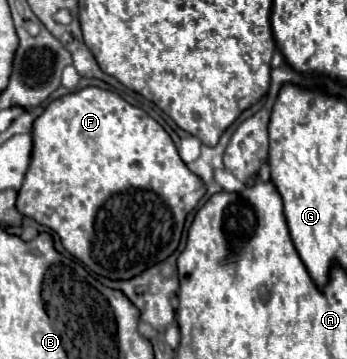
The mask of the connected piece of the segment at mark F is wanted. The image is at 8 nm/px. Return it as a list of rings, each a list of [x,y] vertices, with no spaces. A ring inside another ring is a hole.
[[[86,87],[86,89],[80,89],[76,93],[70,93],[70,95],[64,95],[56,101],[52,101],[44,113],[34,121],[34,131],[32,131],[32,139],[34,139],[34,149],[32,149],[32,161],[30,161],[30,167],[26,171],[26,177],[24,177],[24,183],[18,191],[18,211],[22,215],[28,215],[32,219],[36,219],[38,223],[54,229],[60,239],[62,239],[62,245],[68,253],[72,253],[74,257],[78,257],[84,265],[88,265],[94,273],[98,275],[104,275],[108,279],[130,279],[134,275],[140,275],[144,269],[168,259],[178,243],[180,243],[180,235],[182,235],[182,229],[184,229],[184,221],[186,221],[186,215],[198,205],[198,201],[204,197],[206,189],[204,189],[204,183],[200,181],[198,175],[194,175],[186,163],[180,159],[178,151],[176,151],[176,145],[174,141],[170,139],[170,135],[164,131],[164,127],[154,121],[146,111],[126,103],[120,95],[112,93],[112,91],[106,91],[106,89],[98,89],[98,87]]]

